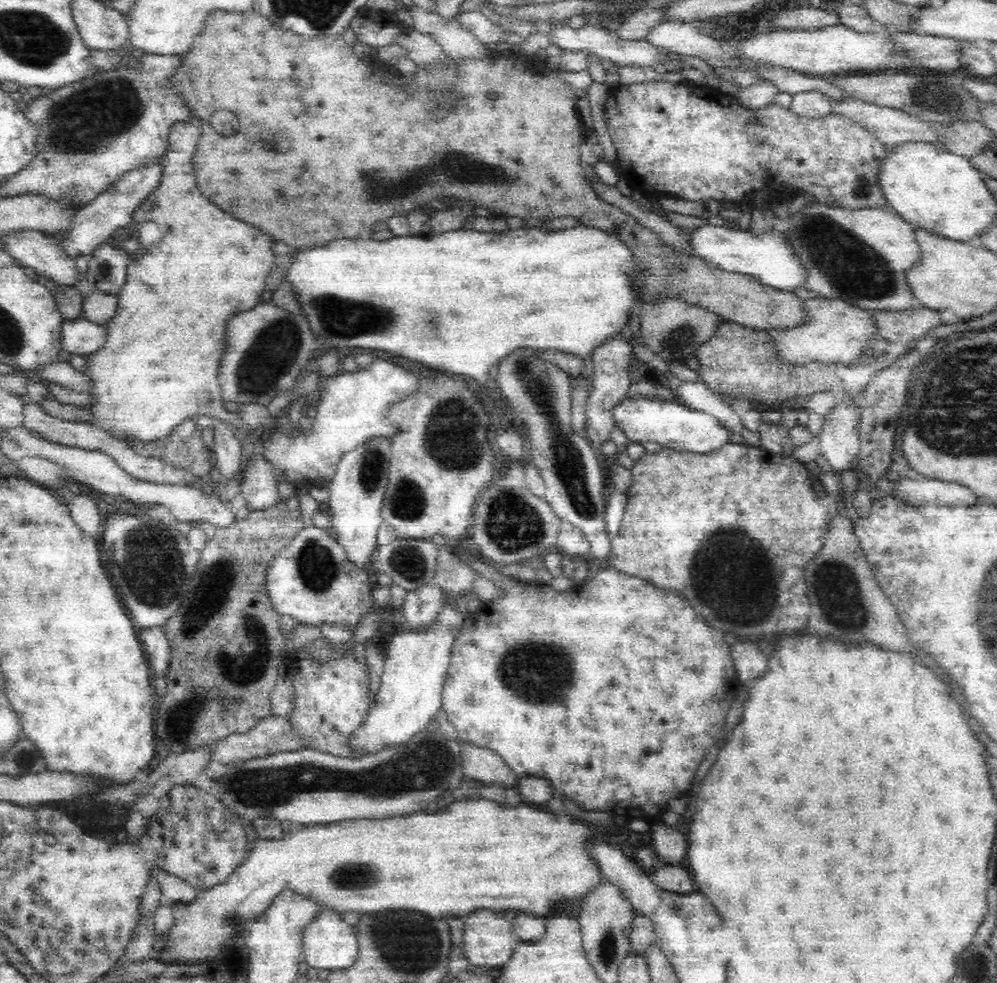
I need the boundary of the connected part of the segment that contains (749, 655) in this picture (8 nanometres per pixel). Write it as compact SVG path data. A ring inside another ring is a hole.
M741 639L731 647L733 665L739 680L747 684L766 676L769 671L770 656L766 656L754 642Z

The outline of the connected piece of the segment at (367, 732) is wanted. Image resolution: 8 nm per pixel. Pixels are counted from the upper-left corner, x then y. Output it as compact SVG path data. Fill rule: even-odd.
M445 606L441 612L441 625L435 633L420 635L420 633L404 631L393 636L389 644L388 658L384 662L380 684L370 693L366 710L362 712L362 718L358 720L358 724L350 732L346 732L344 741L339 746L340 755L356 759L377 758L381 752L392 751L393 748L409 743L414 735L426 729L428 723L435 719L436 713L442 708L442 691L448 672L452 641L461 630L463 617L464 613L460 615Z

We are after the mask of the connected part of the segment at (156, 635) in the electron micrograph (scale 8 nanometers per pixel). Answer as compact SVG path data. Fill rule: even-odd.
M162 627L144 629L139 636L143 641L149 658L150 666L154 666L156 677L167 675L170 666L170 642Z

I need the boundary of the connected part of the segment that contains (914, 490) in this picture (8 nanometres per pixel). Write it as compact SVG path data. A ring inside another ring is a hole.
M927 478L924 481L918 479L903 480L896 485L898 489L896 497L916 502L917 504L960 504L960 506L972 506L980 504L980 498L974 494L971 488L960 486L960 484L950 484Z

